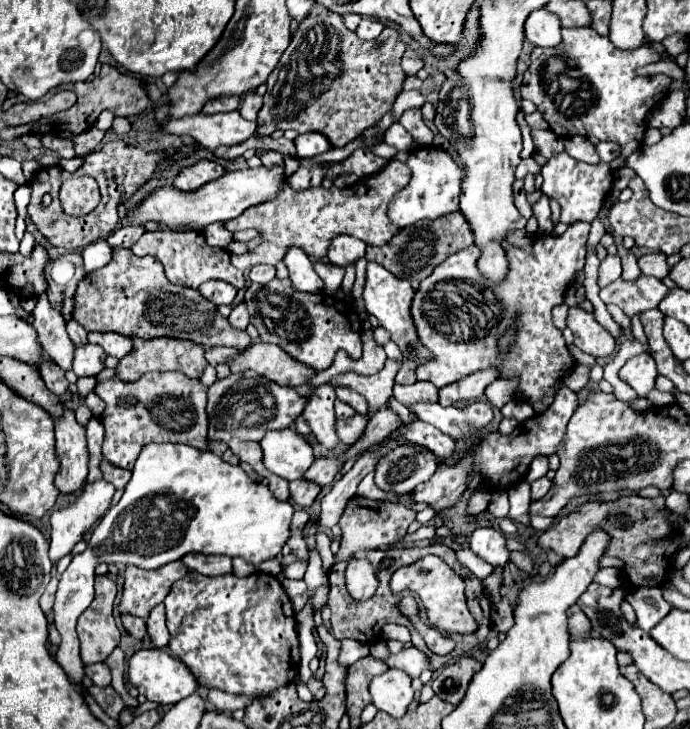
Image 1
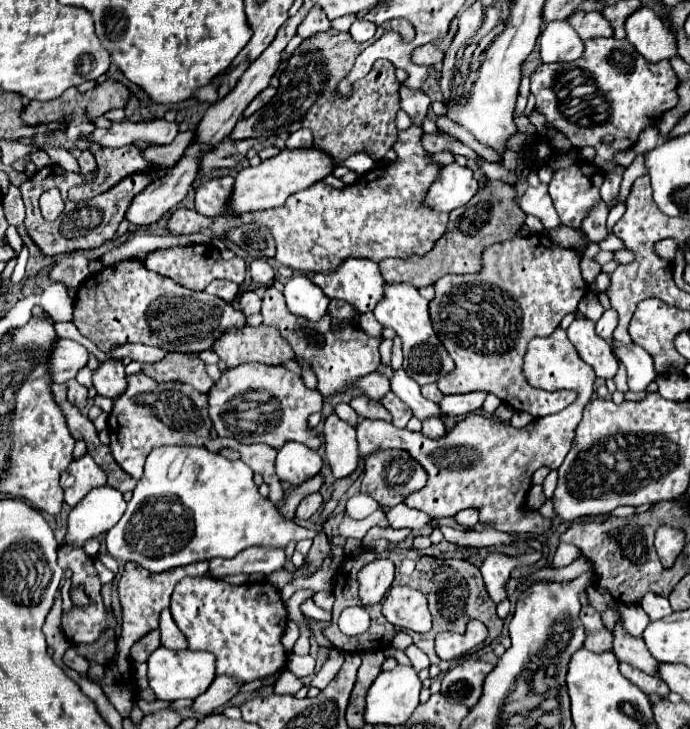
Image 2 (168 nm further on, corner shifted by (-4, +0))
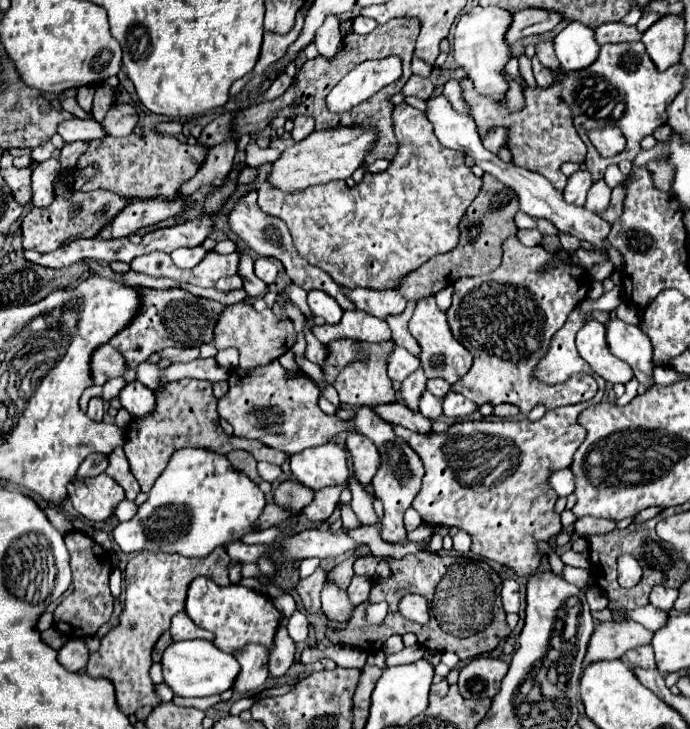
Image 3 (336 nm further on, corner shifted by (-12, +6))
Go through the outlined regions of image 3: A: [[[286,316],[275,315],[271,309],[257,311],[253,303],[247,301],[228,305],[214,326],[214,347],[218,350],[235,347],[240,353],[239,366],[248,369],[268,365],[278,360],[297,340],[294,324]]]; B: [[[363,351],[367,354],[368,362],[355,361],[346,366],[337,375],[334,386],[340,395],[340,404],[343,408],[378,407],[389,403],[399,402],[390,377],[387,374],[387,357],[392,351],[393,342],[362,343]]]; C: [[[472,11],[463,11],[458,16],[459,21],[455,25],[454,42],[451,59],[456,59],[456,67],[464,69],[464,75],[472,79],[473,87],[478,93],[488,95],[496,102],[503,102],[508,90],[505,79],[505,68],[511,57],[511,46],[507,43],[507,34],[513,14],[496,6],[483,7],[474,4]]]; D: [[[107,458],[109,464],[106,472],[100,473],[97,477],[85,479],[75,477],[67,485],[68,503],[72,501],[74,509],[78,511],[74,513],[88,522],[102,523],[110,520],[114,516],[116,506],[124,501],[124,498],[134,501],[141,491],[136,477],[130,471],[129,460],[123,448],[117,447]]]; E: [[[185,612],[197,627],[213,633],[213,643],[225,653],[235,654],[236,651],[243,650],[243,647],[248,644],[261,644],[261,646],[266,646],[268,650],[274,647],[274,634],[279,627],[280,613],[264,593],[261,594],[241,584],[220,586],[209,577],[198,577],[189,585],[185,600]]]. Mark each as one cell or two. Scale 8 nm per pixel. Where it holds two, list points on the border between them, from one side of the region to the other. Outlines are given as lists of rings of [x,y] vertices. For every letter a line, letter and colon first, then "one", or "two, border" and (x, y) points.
A: one
B: one
C: one
D: two, border (104, 472), (124, 491), (125, 497)
E: one

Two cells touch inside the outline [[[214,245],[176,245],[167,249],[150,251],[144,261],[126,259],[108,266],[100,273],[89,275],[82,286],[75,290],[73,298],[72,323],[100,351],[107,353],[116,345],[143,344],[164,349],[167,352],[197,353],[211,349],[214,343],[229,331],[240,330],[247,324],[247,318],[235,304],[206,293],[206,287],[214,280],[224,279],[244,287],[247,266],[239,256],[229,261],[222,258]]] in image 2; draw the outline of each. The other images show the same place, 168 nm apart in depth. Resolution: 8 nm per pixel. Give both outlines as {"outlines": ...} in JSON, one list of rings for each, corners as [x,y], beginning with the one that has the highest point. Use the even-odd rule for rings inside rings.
{"outlines":[[[[176,245],[167,249],[150,251],[143,261],[144,266],[160,276],[170,277],[176,283],[191,289],[191,291],[205,291],[208,284],[214,280],[224,279],[244,287],[247,266],[244,259],[239,256],[229,261],[222,258],[214,245]]],[[[132,258],[89,275],[82,282],[73,298],[72,323],[104,353],[116,345],[136,343],[167,352],[199,354],[211,349],[224,333],[243,329],[247,318],[237,305],[205,291],[182,287]]]]}

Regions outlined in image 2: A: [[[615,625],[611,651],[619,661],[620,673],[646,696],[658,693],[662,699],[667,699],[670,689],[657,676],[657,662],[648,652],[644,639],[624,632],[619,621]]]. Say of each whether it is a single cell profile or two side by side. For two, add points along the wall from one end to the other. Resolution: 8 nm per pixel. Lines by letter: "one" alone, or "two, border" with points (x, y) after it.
A: two, border (619, 662), (627, 662), (643, 672), (656, 676)

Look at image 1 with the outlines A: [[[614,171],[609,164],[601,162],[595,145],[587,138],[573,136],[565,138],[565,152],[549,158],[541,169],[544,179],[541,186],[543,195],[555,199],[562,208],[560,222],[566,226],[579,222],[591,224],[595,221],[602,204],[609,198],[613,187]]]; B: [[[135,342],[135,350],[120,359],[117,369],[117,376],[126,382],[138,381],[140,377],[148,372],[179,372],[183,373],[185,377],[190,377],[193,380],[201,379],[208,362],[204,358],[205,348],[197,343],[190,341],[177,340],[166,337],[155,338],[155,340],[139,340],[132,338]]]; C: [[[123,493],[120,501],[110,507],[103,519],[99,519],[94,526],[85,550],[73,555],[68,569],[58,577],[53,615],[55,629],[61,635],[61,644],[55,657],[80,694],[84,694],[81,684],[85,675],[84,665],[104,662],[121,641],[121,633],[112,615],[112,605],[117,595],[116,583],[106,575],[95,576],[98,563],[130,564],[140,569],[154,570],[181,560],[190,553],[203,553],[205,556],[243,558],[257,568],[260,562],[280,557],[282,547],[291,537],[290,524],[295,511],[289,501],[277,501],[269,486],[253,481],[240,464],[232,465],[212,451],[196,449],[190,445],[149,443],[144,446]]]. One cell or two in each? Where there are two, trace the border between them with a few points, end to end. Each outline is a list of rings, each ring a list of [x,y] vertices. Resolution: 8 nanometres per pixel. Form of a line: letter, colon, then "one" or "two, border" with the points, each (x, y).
A: two, border (565, 152), (585, 163), (598, 164), (600, 161)
B: one
C: two, border (95, 576), (91, 603), (77, 617), (75, 625), (79, 656), (84, 664)

